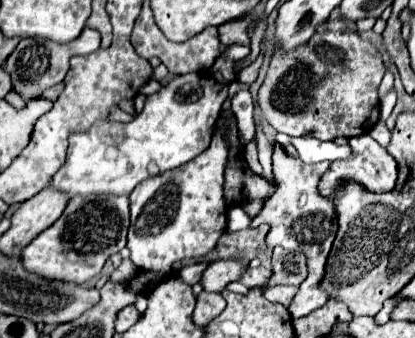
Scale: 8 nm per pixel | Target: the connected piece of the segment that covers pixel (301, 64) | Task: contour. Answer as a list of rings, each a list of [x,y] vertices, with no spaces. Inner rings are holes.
[[[330,18],[326,24],[318,26],[318,32],[310,42],[294,52],[282,52],[276,48],[270,60],[268,74],[258,92],[258,104],[262,116],[274,126],[276,132],[288,136],[312,134],[318,140],[336,140],[340,136],[352,138],[366,134],[378,122],[378,86],[384,76],[384,62],[376,46],[362,40],[358,32],[350,30],[342,18]]]

